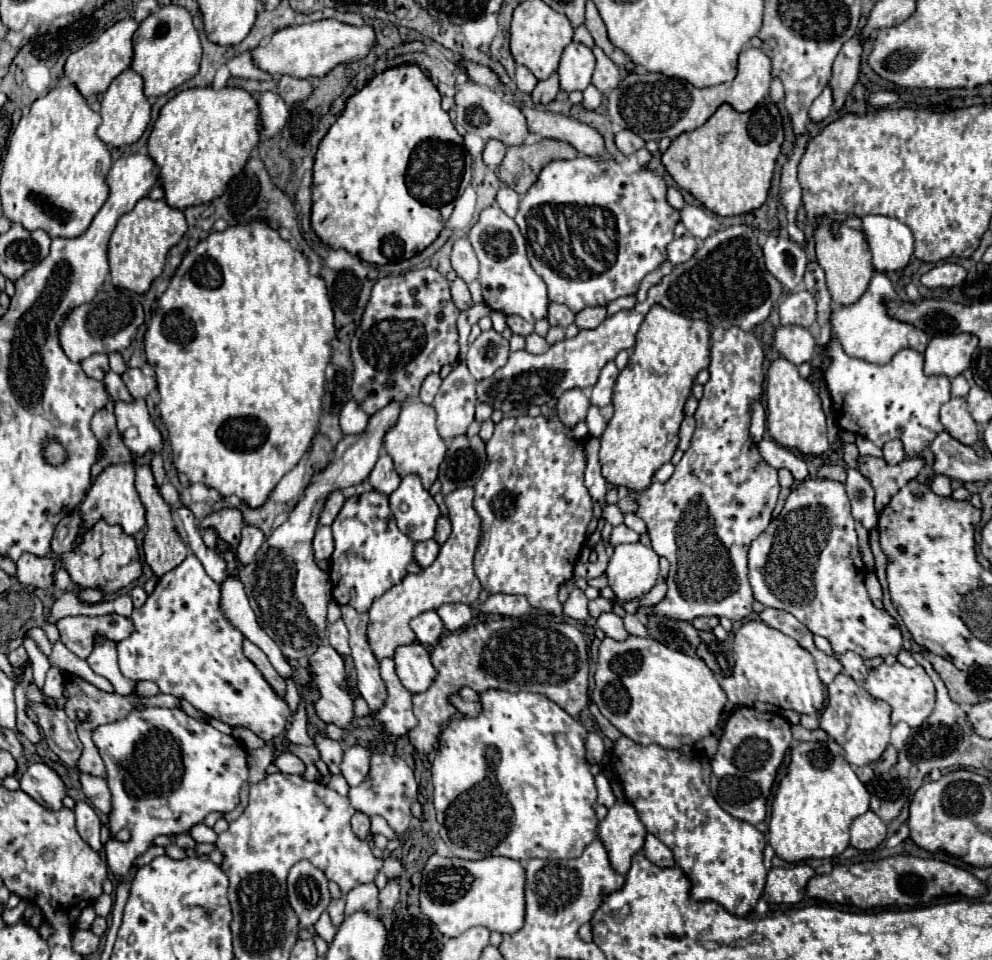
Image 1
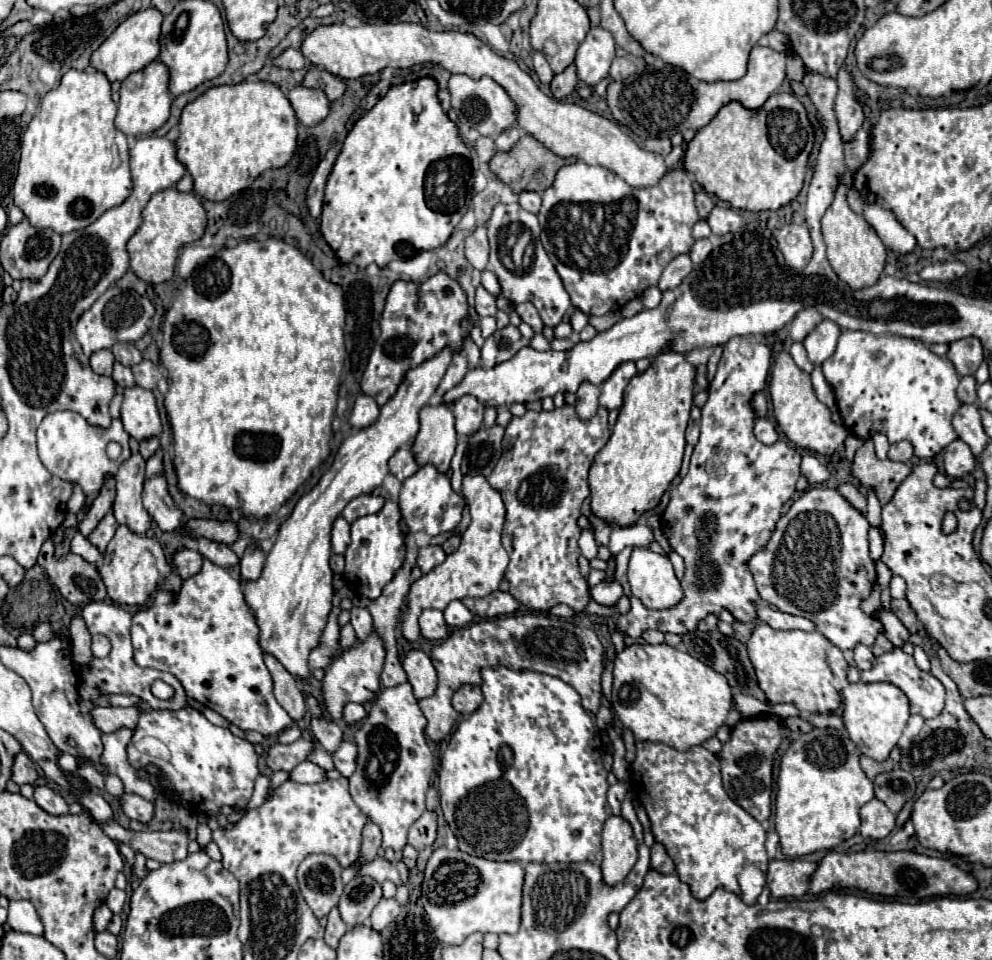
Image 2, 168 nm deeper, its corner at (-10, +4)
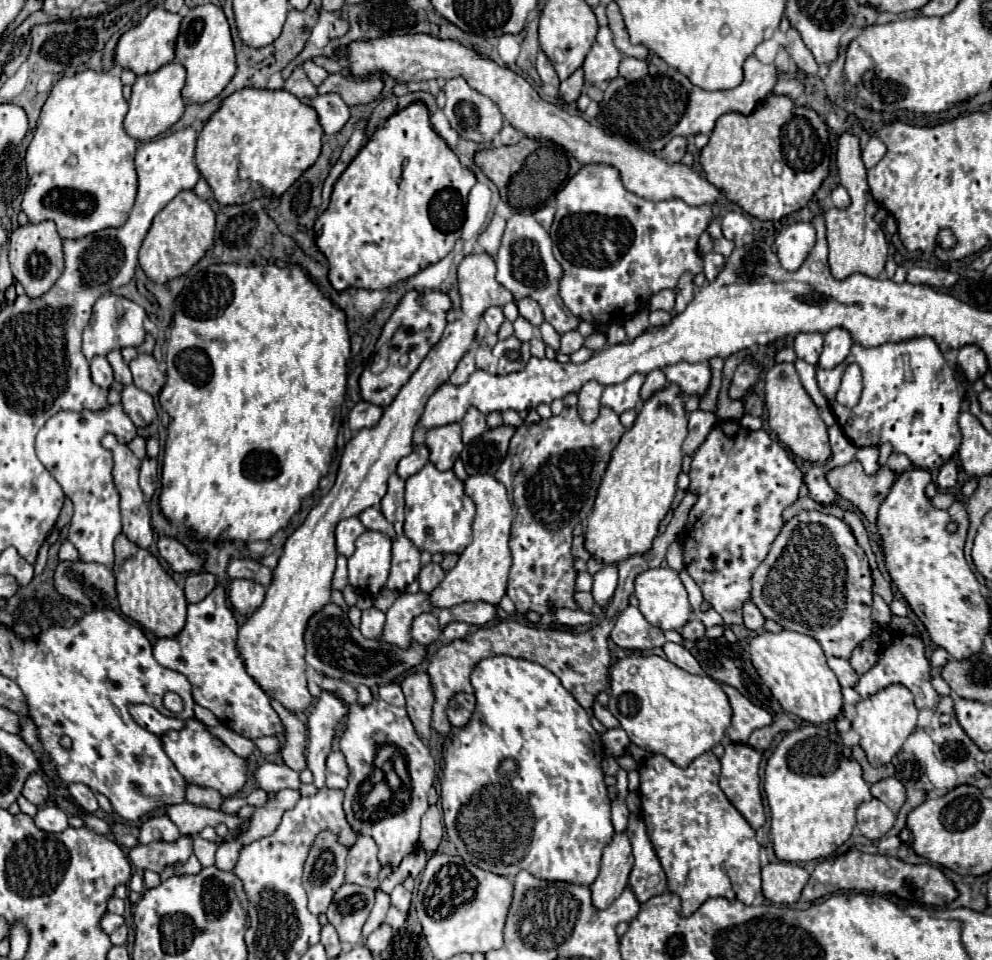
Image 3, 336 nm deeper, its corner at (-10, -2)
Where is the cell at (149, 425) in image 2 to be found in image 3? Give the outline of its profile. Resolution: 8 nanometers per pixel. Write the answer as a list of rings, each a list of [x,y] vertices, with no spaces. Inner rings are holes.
[[[133,384],[125,386],[123,392],[121,392],[121,398],[123,398],[121,404],[123,404],[125,414],[131,418],[131,422],[137,428],[145,428],[157,418],[153,396],[139,390],[137,386],[133,386]]]

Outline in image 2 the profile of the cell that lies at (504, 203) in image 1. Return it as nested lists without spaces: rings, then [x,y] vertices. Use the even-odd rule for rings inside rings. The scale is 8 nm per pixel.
[[[523,192],[523,194],[519,194],[519,204],[527,212],[537,214],[539,212],[539,206],[541,206],[541,194],[537,194],[537,192]]]

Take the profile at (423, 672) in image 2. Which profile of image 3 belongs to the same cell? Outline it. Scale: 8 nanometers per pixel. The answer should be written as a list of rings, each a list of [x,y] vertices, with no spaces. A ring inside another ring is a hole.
[[[413,672],[401,682],[403,694],[407,698],[409,718],[421,738],[429,738],[431,734],[431,708],[435,702],[433,684],[427,672]]]

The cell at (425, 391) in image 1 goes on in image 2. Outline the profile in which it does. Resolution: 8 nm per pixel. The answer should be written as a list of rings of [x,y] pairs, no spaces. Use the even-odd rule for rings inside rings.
[[[457,352],[457,354],[453,356],[453,360],[451,360],[451,366],[449,366],[447,372],[445,372],[445,378],[443,378],[441,386],[437,388],[437,396],[443,396],[447,390],[451,390],[453,386],[457,386],[457,384],[465,378],[467,372],[469,372],[467,356],[465,356],[463,352]]]

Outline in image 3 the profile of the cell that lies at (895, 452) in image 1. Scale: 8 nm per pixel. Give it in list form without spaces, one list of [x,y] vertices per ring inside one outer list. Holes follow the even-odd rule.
[[[891,454],[889,456],[889,460],[887,460],[887,468],[891,468],[895,474],[901,474],[901,472],[905,472],[907,468],[911,468],[911,460],[907,458],[907,456],[903,456],[903,454]]]

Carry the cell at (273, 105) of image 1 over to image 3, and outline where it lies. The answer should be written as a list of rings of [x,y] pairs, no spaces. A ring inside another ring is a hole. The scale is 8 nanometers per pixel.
[[[323,94],[323,96],[309,98],[307,104],[311,108],[315,108],[319,124],[321,124],[325,134],[339,132],[345,126],[345,122],[349,120],[347,104],[343,104],[343,100],[335,94]]]

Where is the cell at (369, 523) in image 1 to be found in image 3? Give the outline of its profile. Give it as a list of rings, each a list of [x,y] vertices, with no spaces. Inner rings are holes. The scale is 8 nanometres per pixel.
[[[365,530],[357,538],[355,554],[347,560],[349,584],[359,596],[375,598],[389,576],[391,568],[391,538],[383,532]]]

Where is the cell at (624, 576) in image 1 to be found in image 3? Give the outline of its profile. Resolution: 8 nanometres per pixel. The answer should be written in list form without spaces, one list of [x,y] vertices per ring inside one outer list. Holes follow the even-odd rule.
[[[649,568],[641,572],[635,578],[635,596],[639,600],[639,610],[641,614],[655,626],[663,630],[681,630],[691,614],[691,606],[687,600],[685,586],[681,584],[681,578],[675,570],[671,568]]]

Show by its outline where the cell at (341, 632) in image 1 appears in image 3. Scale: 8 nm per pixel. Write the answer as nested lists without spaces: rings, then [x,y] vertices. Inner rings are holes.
[[[369,608],[369,610],[363,610],[359,630],[365,638],[377,638],[383,630],[383,624],[385,624],[385,614],[377,608]]]

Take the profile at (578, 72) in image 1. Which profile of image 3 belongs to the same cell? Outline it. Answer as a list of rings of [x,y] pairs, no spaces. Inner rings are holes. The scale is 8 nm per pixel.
[[[607,26],[599,28],[597,38],[583,62],[585,80],[591,84],[601,84],[605,80],[617,78],[619,62],[621,62],[621,52],[613,46],[611,30]]]

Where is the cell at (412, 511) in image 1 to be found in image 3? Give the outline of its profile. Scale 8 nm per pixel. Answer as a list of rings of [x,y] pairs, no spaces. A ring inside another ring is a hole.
[[[431,462],[423,466],[415,476],[405,482],[405,536],[419,550],[435,552],[457,552],[471,542],[471,524],[475,516],[475,506],[471,498],[463,492],[463,482],[457,480],[453,470],[439,472]]]

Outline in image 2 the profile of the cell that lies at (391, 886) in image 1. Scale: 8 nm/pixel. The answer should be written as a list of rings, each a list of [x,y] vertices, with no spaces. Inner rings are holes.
[[[383,898],[373,910],[369,926],[377,932],[383,932],[399,916],[399,912],[401,912],[401,906],[397,904],[395,898]]]

